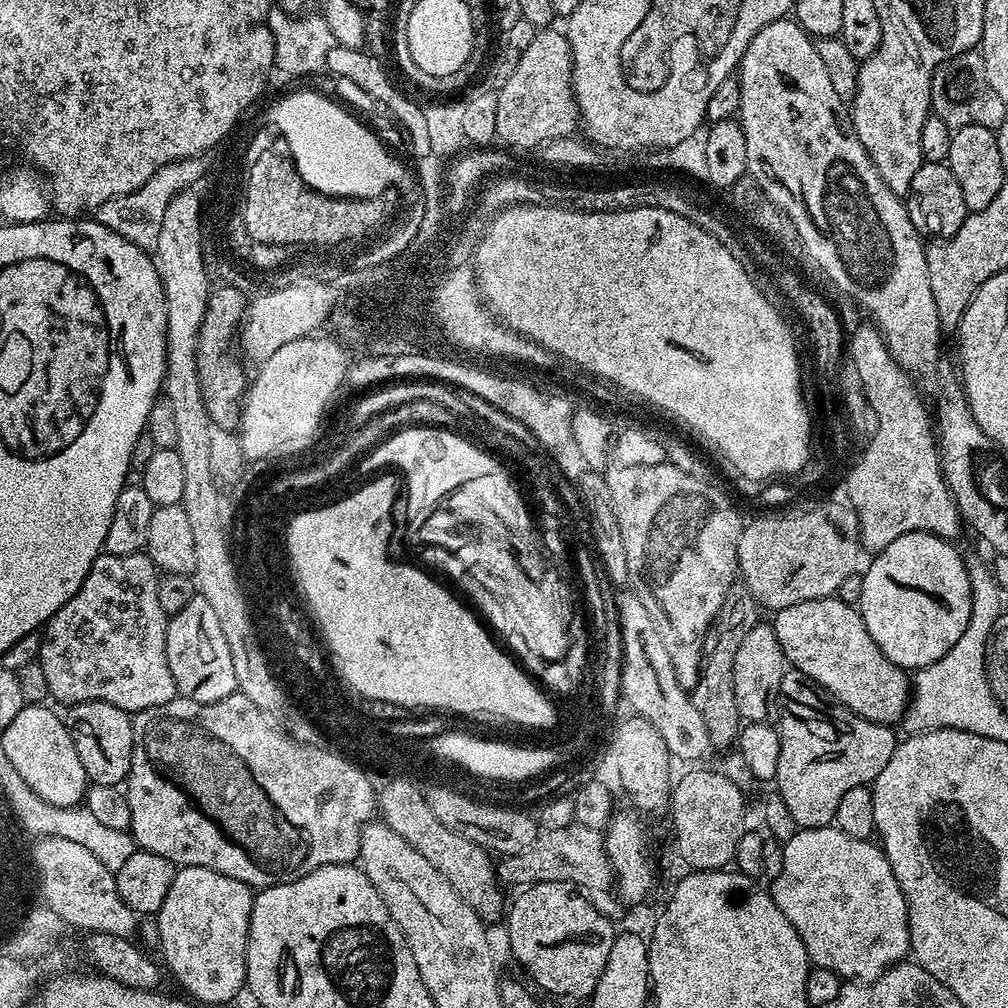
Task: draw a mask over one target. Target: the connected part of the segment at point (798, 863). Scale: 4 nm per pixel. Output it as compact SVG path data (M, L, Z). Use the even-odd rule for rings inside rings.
M825 826L800 828L783 846L782 874L770 881L770 891L774 906L798 930L798 938L802 938L809 961L815 967L834 970L840 977L856 982L871 982L909 955L908 903L879 843L850 838L840 828Z

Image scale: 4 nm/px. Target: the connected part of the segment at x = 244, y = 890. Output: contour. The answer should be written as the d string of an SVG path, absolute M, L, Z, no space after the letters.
M202 866L181 867L174 882L170 882L170 894L155 913L156 932L160 935L160 952L164 955L162 964L185 988L193 1001L204 1004L228 1004L240 988L245 987L248 974L248 931L252 917L253 889L238 882L238 878L226 878L218 870L206 870Z

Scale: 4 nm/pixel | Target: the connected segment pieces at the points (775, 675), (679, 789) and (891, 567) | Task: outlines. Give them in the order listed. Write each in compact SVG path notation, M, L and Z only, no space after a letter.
M771 623L756 624L754 630L750 630L750 634L746 634L742 647L738 649L738 654L734 654L734 698L738 702L741 721L763 724L771 721L777 715L778 697L785 671L786 661L782 646L778 642L778 634L772 629Z
M696 766L693 772L672 785L670 813L676 831L676 848L689 865L698 872L724 870L736 859L738 838L746 831L744 824L744 792L728 776Z
M907 532L902 534L902 538L894 538L894 542L890 542L890 546L886 546L881 552L875 553L871 557L872 565L868 569L866 569L867 567L863 569L862 594L858 605L860 617L866 622L866 630L870 630L870 638L874 638L874 642L880 647L882 654L886 654L886 658L890 658L890 662L894 662L899 668L915 670L938 662L938 658L942 658L942 654L946 654L946 650L950 650L950 646L954 646L954 642L958 642L958 638L962 638L962 630L966 630L966 622L970 622L972 587L968 577L968 564L960 557L959 550L952 544L955 543L949 542L943 536L935 536L933 532Z

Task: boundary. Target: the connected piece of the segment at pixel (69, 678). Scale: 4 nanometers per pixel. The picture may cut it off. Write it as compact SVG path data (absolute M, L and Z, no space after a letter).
M104 552L90 566L82 586L49 618L42 629L38 663L46 674L48 695L54 701L71 706L82 702L110 702L122 711L135 714L150 706L175 700L178 693L170 662L166 662L166 630L169 615L158 602L160 576L156 564L144 552L110 554Z

